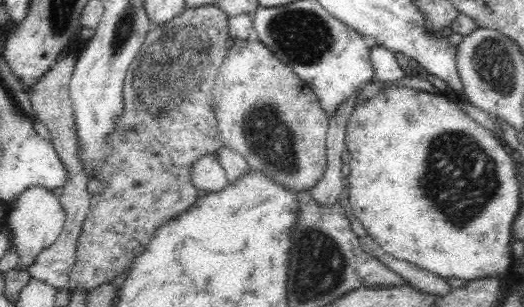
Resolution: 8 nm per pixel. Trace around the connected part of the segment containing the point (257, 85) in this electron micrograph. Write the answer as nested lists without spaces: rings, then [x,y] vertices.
[[[256,39],[230,40],[226,57],[217,71],[213,88],[214,111],[222,145],[241,154],[253,172],[261,172],[275,183],[294,192],[309,191],[323,177],[326,157],[327,112],[311,86],[284,65]]]

